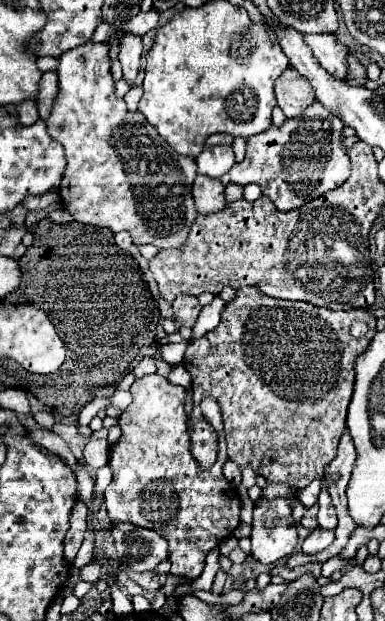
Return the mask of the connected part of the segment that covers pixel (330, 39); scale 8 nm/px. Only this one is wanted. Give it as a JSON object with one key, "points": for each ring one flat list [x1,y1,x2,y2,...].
{"points":[[303,35,305,43,311,47,313,57,319,61,319,65,333,75,339,81,345,81,347,75,347,55,349,49,337,41,335,35]]}

